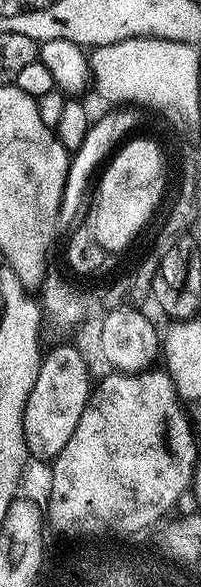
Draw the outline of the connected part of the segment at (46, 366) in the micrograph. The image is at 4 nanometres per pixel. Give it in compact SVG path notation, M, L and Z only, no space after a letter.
M57 346L46 353L41 360L39 376L27 396L27 404L23 412L23 432L25 448L37 460L52 460L63 452L67 440L75 432L79 418L89 402L91 381L89 382L89 366L85 358L73 346Z

